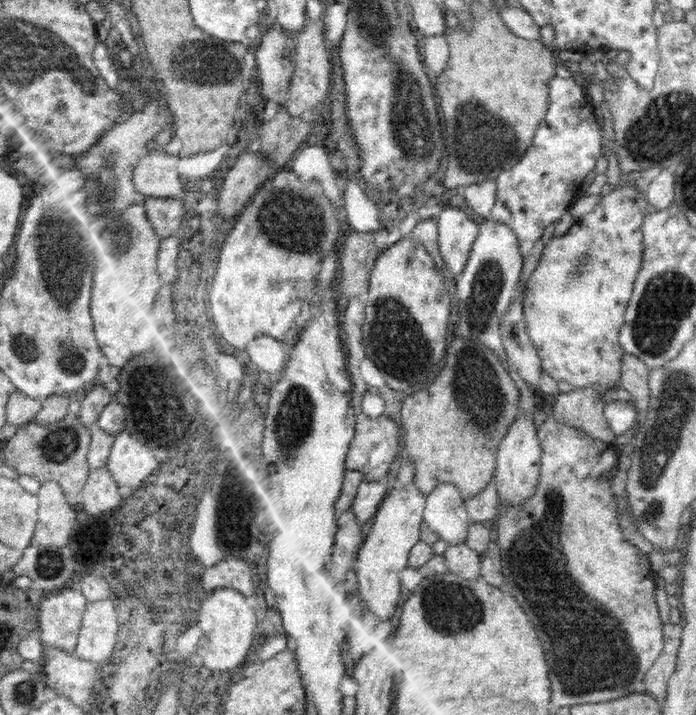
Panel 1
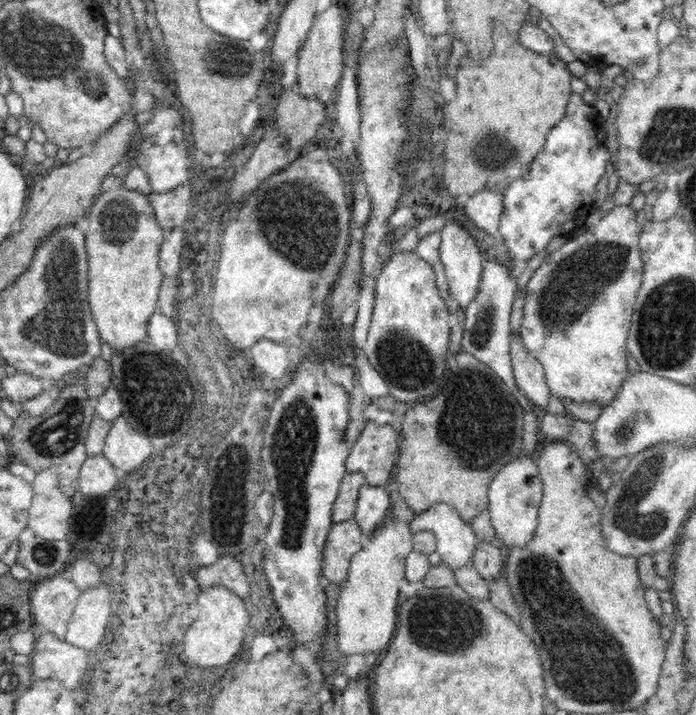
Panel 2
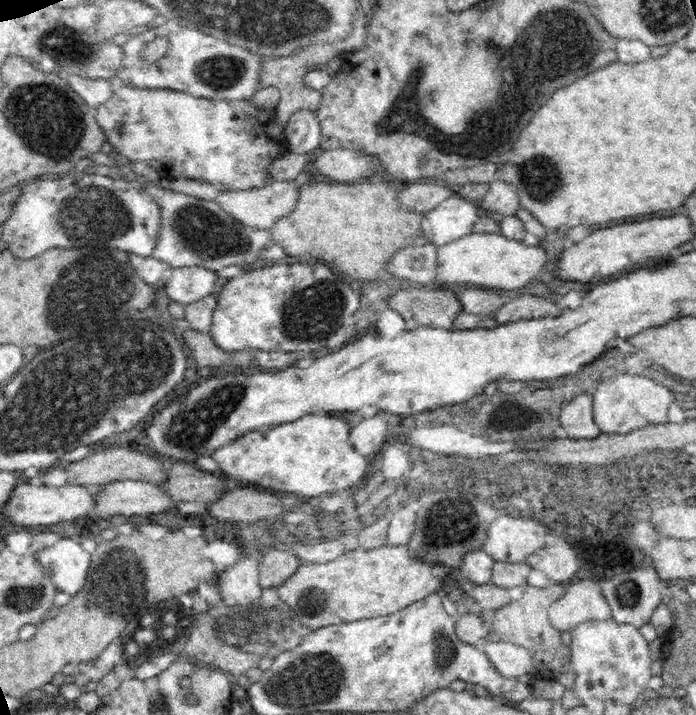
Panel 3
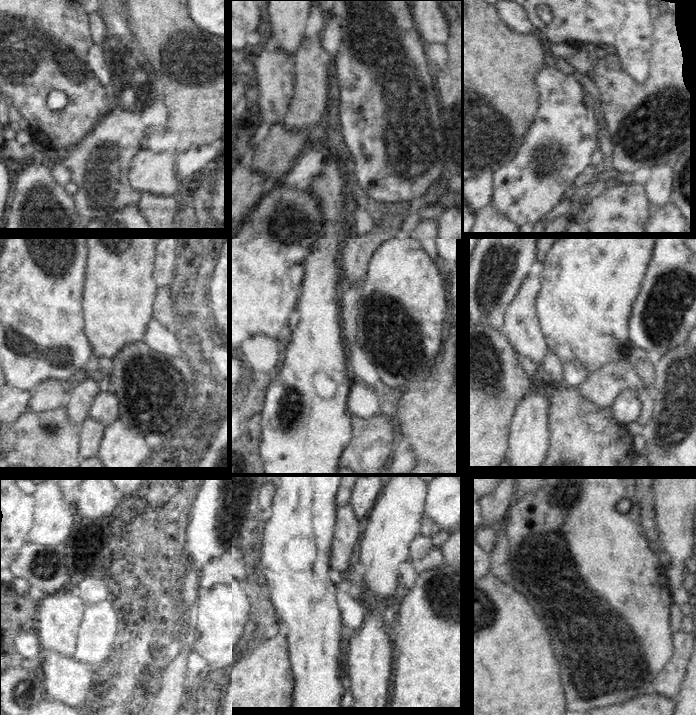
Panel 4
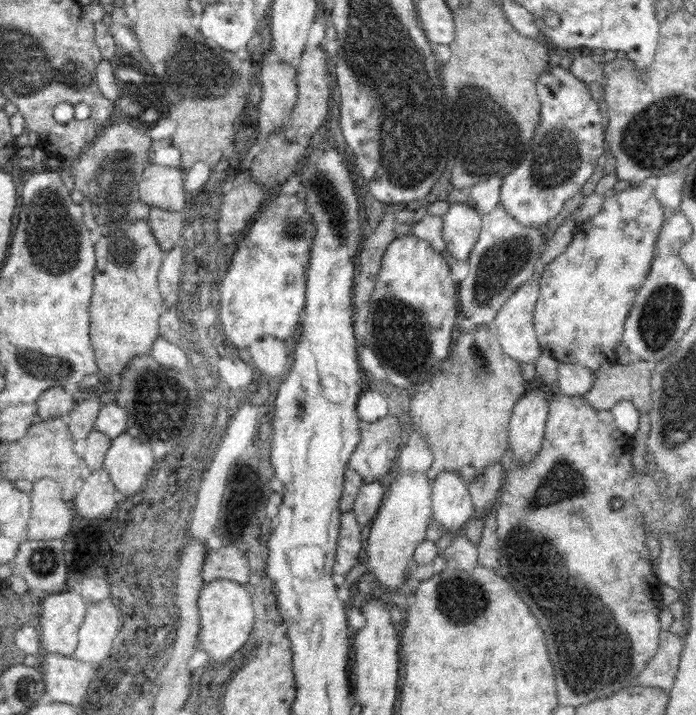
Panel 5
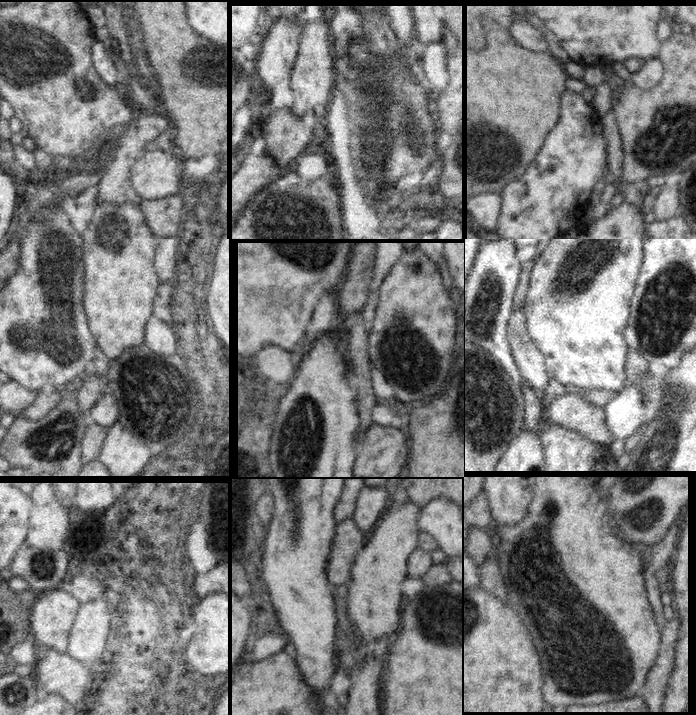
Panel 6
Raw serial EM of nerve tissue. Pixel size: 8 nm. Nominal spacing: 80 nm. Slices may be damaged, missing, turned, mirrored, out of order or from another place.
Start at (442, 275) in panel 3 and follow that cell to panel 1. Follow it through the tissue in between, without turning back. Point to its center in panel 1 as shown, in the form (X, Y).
(386, 551)

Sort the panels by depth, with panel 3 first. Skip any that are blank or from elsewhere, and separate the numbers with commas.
3, 5, 4, 1, 6, 2

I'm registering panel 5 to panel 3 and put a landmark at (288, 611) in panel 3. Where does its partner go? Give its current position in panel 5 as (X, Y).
(121, 229)

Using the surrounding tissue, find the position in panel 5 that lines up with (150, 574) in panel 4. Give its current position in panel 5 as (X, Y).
(150, 571)

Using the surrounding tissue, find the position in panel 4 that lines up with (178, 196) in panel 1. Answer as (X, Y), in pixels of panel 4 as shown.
(173, 189)

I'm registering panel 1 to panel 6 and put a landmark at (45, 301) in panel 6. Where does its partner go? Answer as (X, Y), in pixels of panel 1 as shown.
(52, 307)

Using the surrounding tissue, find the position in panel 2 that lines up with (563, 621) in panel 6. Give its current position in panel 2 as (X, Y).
(566, 629)

